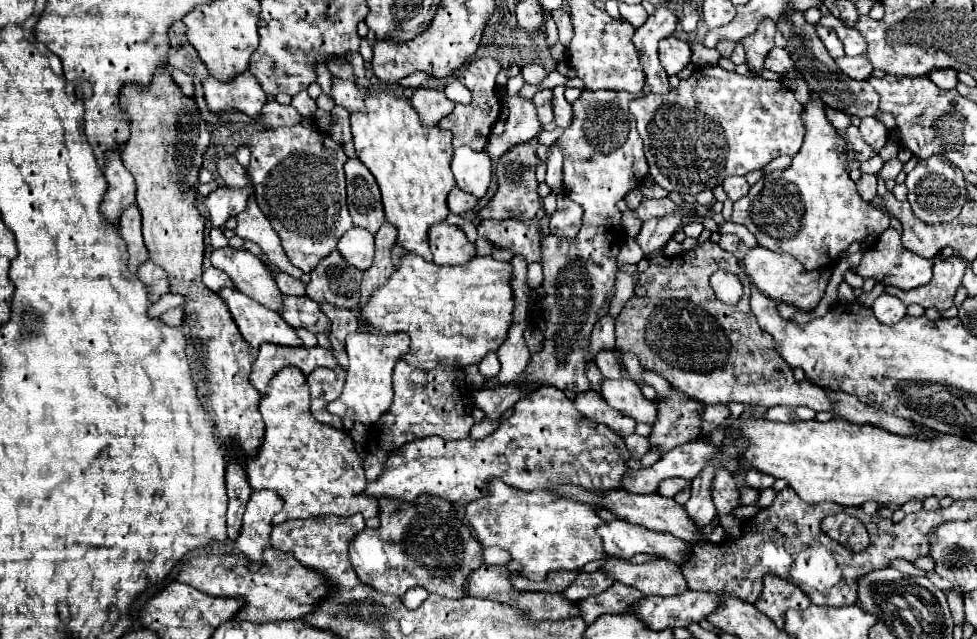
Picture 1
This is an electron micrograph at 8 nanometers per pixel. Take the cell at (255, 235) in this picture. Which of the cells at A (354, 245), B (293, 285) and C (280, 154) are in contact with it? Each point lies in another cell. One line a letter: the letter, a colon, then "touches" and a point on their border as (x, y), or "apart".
A: apart
B: touches (290, 275)
C: touches (278, 236)

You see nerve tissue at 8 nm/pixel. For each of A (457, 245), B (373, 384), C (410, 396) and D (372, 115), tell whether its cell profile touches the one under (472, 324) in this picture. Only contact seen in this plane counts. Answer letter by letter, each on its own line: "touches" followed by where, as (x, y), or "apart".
A: touches (453, 264)
B: touches (395, 333)
C: touches (432, 368)
D: touches (420, 256)

